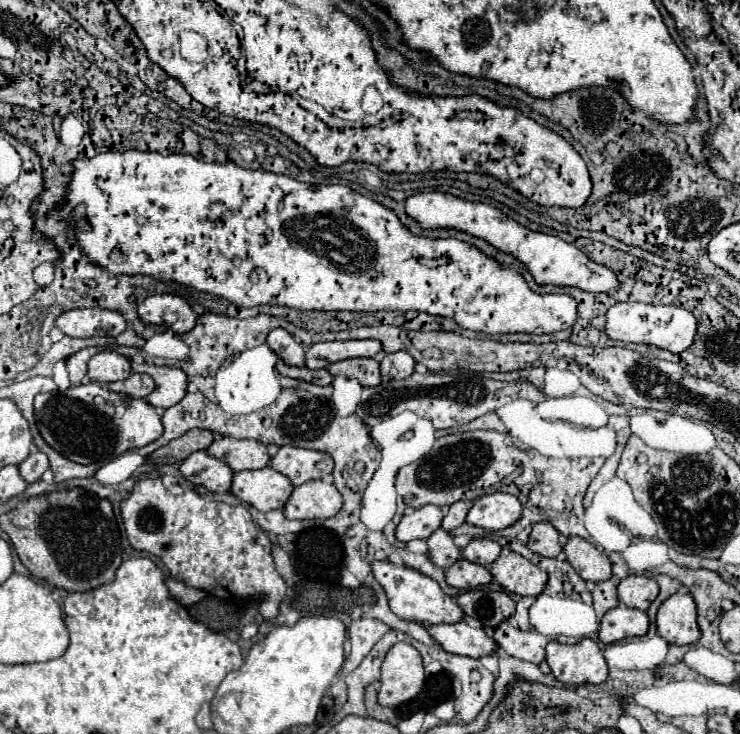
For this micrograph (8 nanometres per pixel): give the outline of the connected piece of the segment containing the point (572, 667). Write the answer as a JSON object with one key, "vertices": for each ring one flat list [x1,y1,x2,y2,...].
{"vertices":[[582,639,576,645,550,641,546,647,546,661,554,677,566,685,598,685,608,679,606,659,592,639]]}

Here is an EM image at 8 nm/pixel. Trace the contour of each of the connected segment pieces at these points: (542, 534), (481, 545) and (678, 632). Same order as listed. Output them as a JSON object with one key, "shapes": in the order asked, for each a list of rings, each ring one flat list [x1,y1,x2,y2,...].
{"shapes":[[[536,523,532,527,526,547,542,557,558,557,562,551,562,545,558,543,558,531,548,523]],[[472,539,464,549,462,549,462,557,470,563,478,563,488,567,498,555,500,555,500,545,490,541,490,539]],[[690,593,670,595,656,613,658,635,670,645,694,645,700,639,696,623,696,603]]]}

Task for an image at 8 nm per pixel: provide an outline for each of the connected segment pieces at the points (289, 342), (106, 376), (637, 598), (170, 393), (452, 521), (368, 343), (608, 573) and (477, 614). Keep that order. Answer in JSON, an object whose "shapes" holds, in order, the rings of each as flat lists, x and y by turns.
{"shapes":[[[272,329,268,333,266,345,286,363,286,365,296,365,302,367,304,365,304,347,302,343,298,343,288,331,284,329]],[[100,351,88,361,88,377,98,383,124,381,132,373,130,361,114,351]],[[630,575,630,577,620,581,616,591,618,591,618,599,624,605,636,607,640,611,646,611,650,607,650,603,658,595,658,585,656,585,656,581,652,577]],[[148,365,144,373,148,373,150,377,154,377,154,381,156,381,156,389,146,397,146,401,152,407,168,409,168,407,180,403,182,397,186,395,188,379,186,379,186,375,180,369]],[[456,501,454,505,450,505,448,511,446,511,446,517,444,517,444,521,442,521,442,529,444,529,444,531,452,531,452,529,460,527,460,525,466,521,468,509,470,509,470,507,468,507,468,503,464,503,464,501]],[[376,339,316,343,316,345,310,345,306,351,306,367,326,369,330,363,354,359,354,357,374,357,378,351,382,351,382,345]],[[570,537,564,545,566,561,584,581,606,581,612,577,612,563,604,551,594,547,582,537]],[[474,589,460,593,456,603,464,609,468,617,482,621,484,625,496,629,502,621,514,615,514,601,504,591,488,591,488,589]]]}

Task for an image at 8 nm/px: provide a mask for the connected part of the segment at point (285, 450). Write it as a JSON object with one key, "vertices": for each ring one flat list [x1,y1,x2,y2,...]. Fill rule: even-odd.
{"vertices":[[286,445,280,447,278,453,270,459,270,467,286,475,292,481,292,485,302,485,310,479,330,475,334,469,334,461,332,457,328,457,328,453]]}

